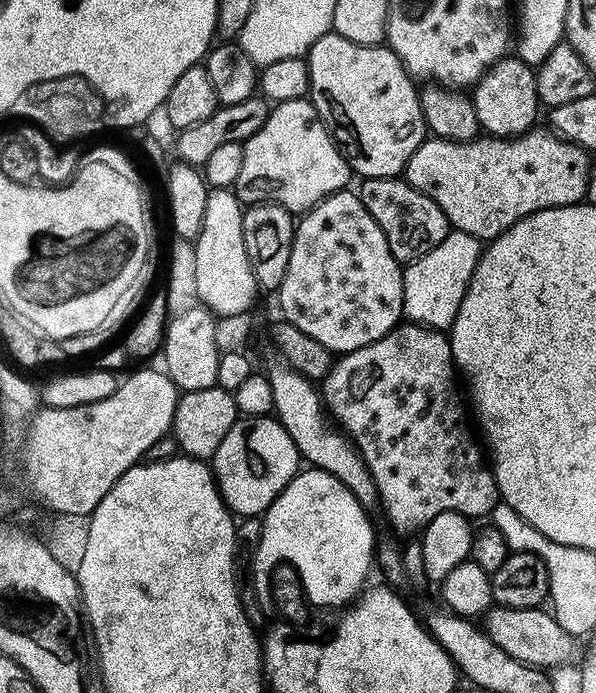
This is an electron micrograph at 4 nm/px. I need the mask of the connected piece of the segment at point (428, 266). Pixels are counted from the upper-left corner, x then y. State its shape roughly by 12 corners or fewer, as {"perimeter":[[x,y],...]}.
{"perimeter":[[452,230],[404,268],[403,315],[447,329],[481,241]]}

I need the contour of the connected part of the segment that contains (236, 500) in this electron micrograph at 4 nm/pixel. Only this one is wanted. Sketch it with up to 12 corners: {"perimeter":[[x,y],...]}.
{"perimeter":[[271,415],[245,416],[210,457],[229,512],[259,517],[301,471]]}

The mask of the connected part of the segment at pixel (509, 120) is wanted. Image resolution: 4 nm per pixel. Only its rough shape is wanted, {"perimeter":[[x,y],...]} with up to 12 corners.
{"perimeter":[[505,54],[471,89],[492,138],[533,131],[536,74]]}

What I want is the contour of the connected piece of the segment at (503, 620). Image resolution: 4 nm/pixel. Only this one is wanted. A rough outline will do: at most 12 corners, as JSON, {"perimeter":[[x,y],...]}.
{"perimeter":[[543,607],[488,609],[482,628],[508,655],[551,670],[577,641]]}

